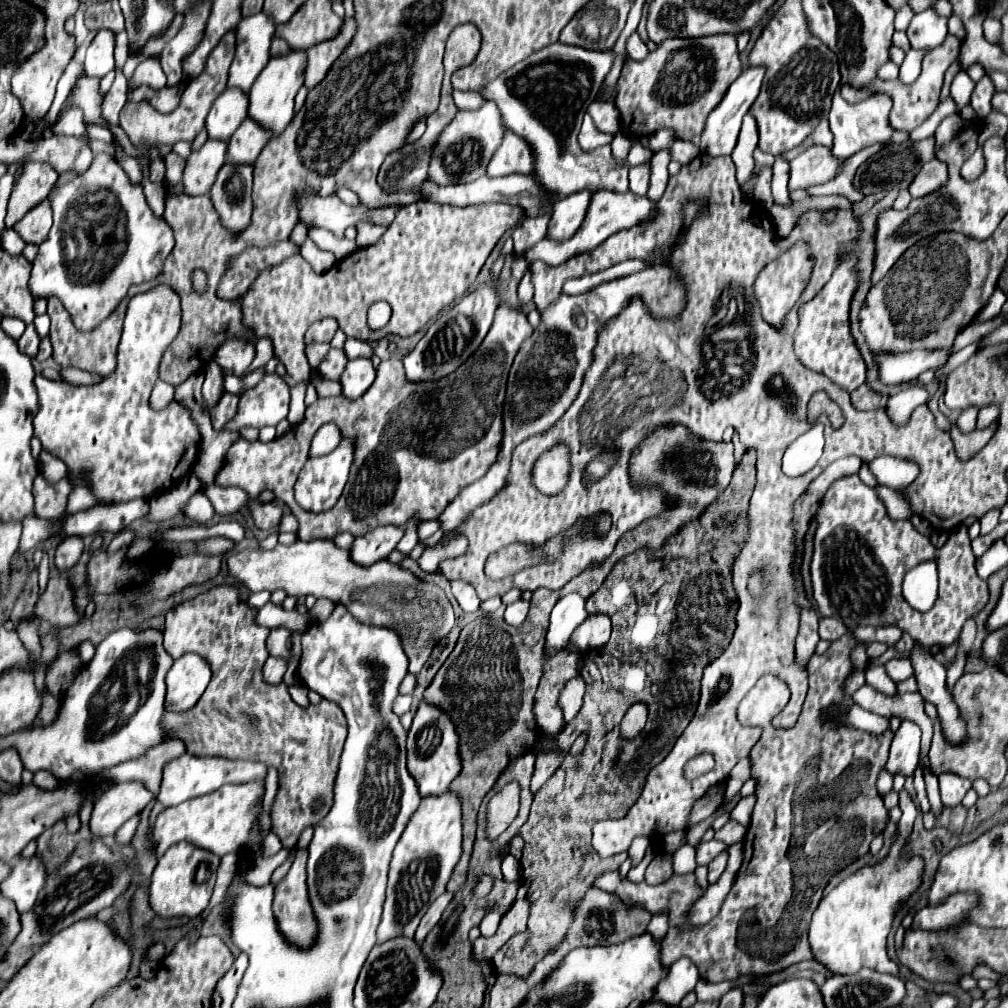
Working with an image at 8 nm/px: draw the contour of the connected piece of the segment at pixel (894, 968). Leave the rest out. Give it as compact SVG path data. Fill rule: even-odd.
M905 789L899 795L899 807L903 811L903 817L897 827L897 839L893 841L887 857L877 861L875 865L865 865L847 879L843 879L833 891L823 895L819 907L813 913L809 925L809 943L813 955L819 963L827 965L835 973L857 973L867 967L879 973L899 977L899 965L887 957L887 935L891 931L895 915L919 889L925 873L923 857L903 855L903 849L909 843L913 821L917 817L917 807Z

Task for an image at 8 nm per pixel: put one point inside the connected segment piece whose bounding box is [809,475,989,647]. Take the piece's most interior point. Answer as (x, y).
(860, 557)

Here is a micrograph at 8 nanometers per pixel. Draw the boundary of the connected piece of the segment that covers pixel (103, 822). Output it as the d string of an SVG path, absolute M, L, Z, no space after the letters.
M119 783L113 785L109 791L105 791L105 795L101 795L95 801L93 807L93 815L91 815L91 833L97 837L107 837L107 835L115 835L115 831L131 817L135 817L139 811L143 811L143 807L153 799L153 793L145 789L143 783Z

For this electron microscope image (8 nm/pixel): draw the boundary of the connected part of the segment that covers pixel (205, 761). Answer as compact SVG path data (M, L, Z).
M181 755L173 761L169 761L163 769L163 783L161 783L161 793L159 801L169 807L169 805L179 805L185 799L197 797L197 795L211 793L219 789L225 783L253 783L253 781L265 781L267 777L267 767L263 763L253 763L253 761L231 761L231 759L221 759L221 757L195 757L195 755Z

